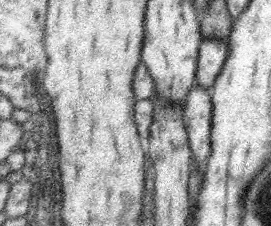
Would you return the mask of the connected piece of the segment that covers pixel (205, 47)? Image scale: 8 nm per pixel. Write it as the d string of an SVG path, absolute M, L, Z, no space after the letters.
M202 38L196 59L196 83L208 88L227 57L226 41Z

